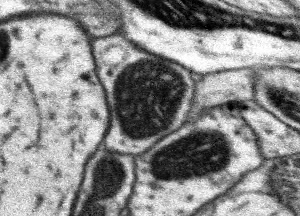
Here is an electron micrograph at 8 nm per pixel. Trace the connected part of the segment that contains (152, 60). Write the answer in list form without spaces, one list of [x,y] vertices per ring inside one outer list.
[[[118,34],[92,38],[90,45],[111,118],[107,136],[103,138],[105,150],[134,157],[184,123],[192,107],[195,83],[188,70],[134,47],[130,40]]]

